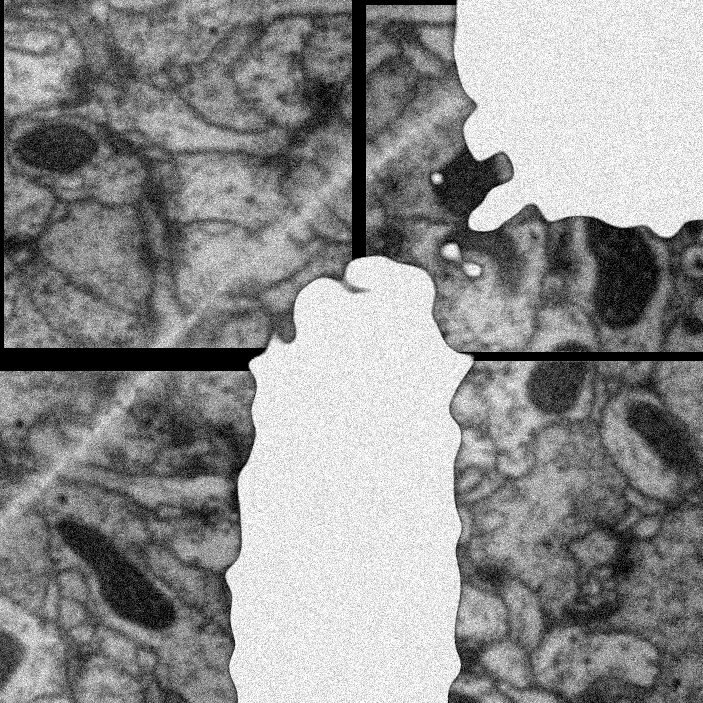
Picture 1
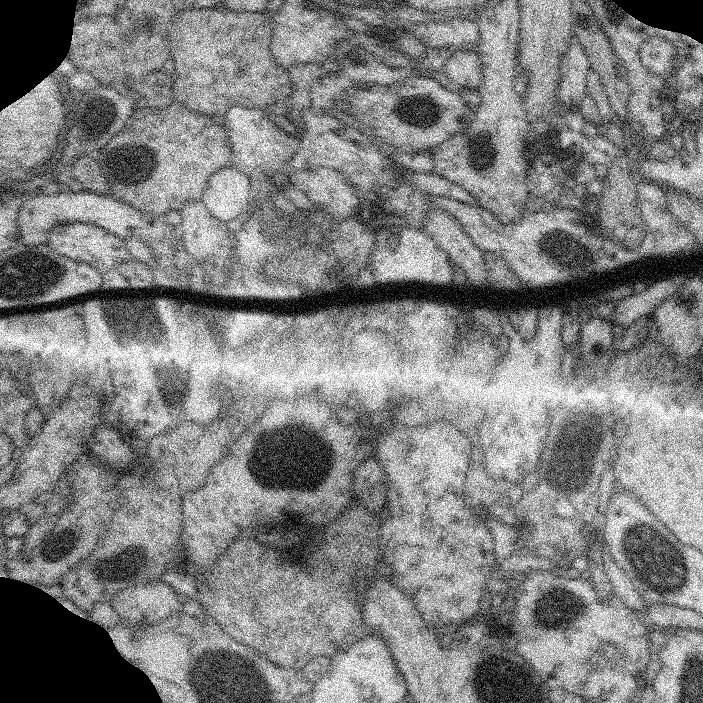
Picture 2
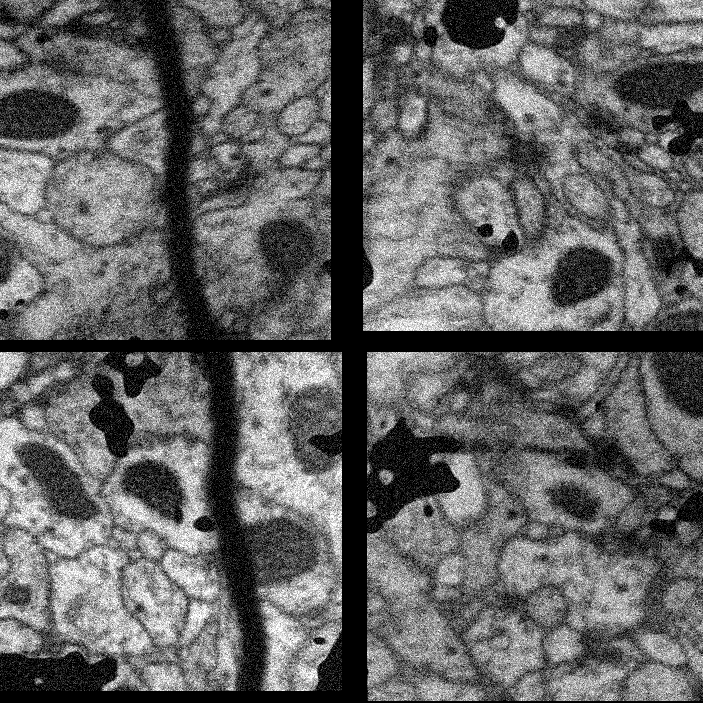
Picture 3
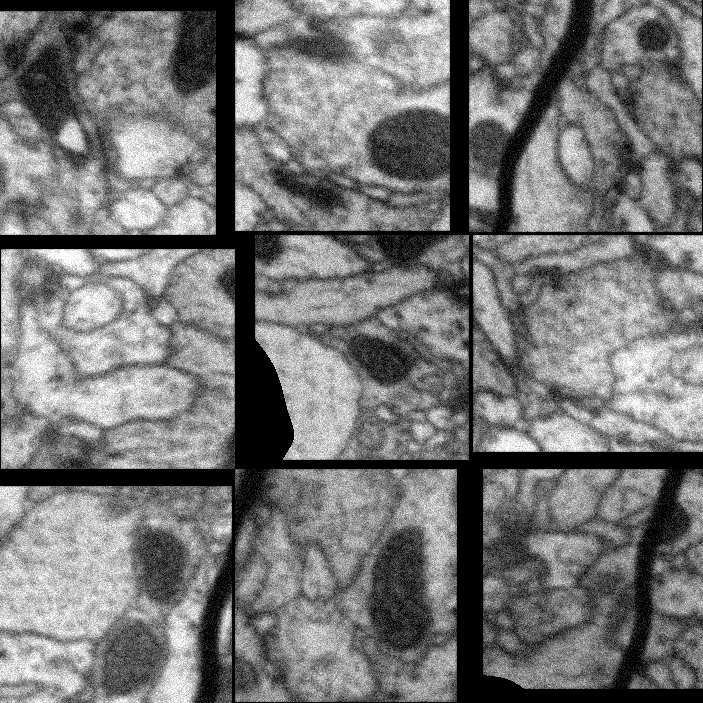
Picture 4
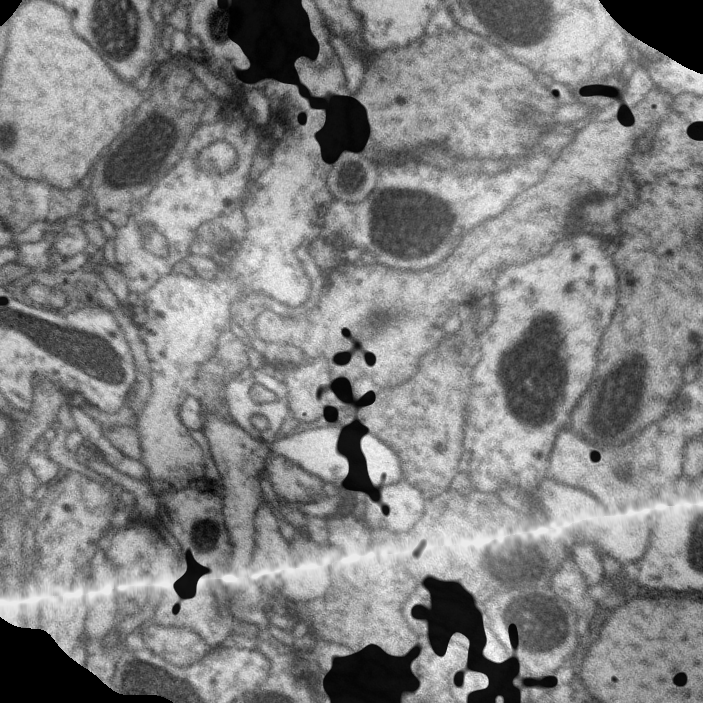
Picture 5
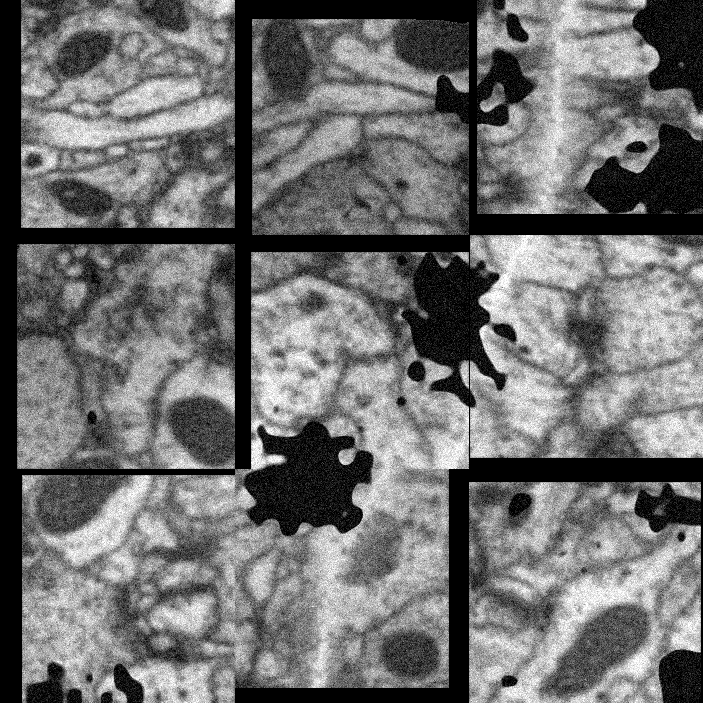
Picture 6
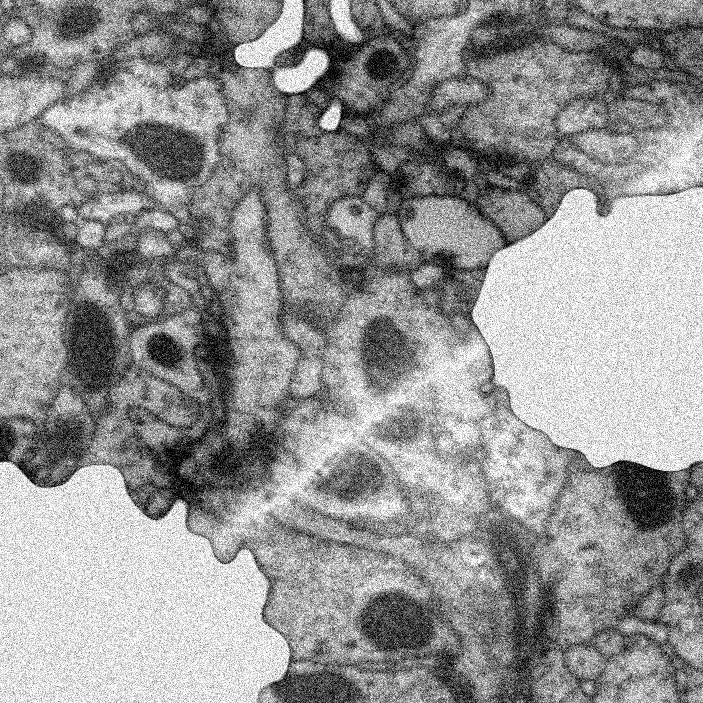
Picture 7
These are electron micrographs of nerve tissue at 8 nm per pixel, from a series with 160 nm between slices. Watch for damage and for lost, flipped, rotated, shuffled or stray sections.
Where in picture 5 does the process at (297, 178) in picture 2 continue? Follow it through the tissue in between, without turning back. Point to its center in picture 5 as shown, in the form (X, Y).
(291, 481)

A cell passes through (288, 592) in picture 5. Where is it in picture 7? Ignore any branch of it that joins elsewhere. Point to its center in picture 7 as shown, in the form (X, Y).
(454, 92)

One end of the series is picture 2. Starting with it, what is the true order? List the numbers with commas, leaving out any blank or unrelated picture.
2, 5, 7, 4, 3, 6, 1

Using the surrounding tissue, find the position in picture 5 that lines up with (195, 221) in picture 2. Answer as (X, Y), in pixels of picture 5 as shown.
(441, 490)

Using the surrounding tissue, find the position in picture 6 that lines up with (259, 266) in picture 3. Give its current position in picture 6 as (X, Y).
(441, 422)

